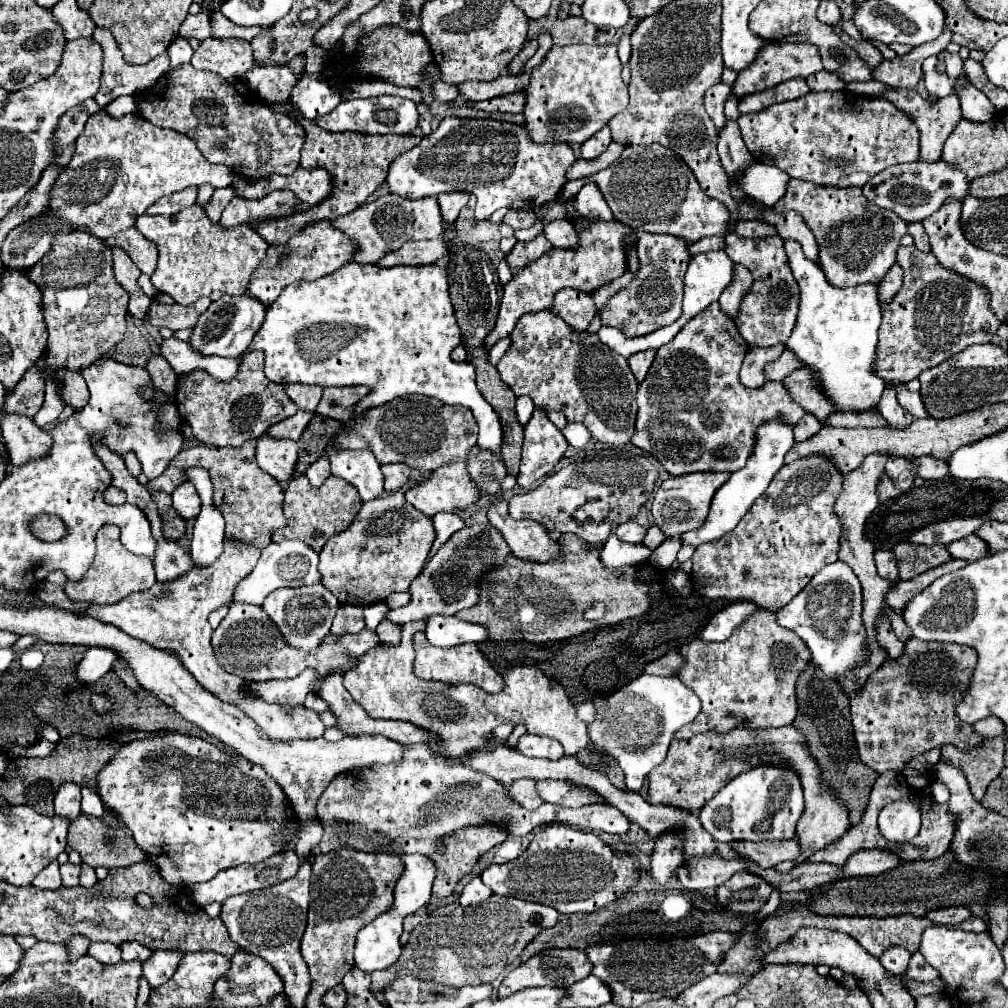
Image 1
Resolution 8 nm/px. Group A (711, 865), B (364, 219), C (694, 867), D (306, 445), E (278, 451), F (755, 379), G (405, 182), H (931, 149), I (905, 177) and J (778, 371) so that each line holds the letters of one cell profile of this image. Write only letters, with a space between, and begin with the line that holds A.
A C
B
D
E
F
G
H
I
J

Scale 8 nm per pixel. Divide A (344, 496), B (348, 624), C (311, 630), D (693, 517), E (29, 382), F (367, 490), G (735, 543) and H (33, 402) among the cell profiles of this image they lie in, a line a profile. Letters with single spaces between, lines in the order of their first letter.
A
B
C
D
E H
F
G

